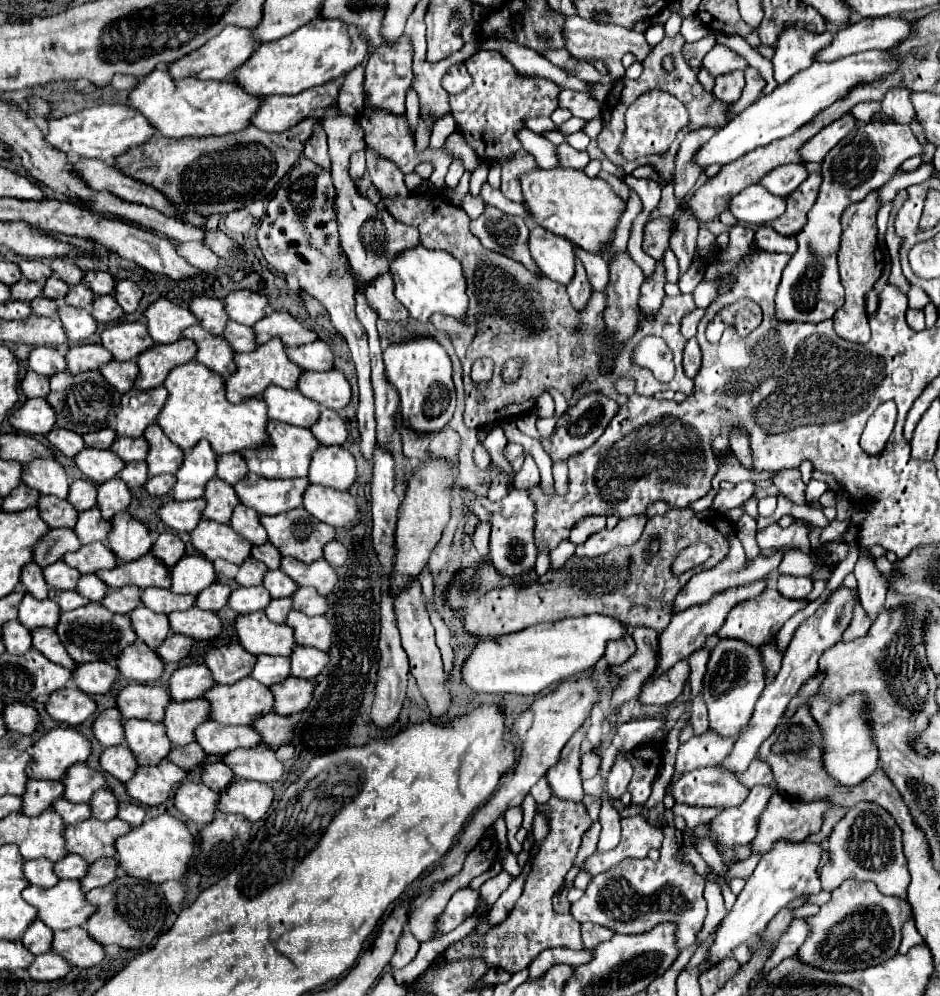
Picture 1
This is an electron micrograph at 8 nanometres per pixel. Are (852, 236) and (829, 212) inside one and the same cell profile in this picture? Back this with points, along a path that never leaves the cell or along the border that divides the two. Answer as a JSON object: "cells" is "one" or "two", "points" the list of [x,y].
{"cells":"two","points":[[845,290],[841,283],[837,261],[837,253],[843,232],[841,217],[848,206],[861,202],[868,194],[877,191]]}

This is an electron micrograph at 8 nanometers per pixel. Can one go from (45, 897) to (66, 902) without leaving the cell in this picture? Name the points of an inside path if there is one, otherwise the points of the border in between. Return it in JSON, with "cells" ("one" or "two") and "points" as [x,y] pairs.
{"cells":"one","points":[[56,901]]}

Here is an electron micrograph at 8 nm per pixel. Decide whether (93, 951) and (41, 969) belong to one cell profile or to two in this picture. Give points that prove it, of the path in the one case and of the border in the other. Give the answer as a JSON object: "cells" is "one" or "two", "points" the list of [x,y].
{"cells":"two","points":[[53,951],[56,951],[58,954],[60,954],[60,956],[63,956],[74,968]]}

